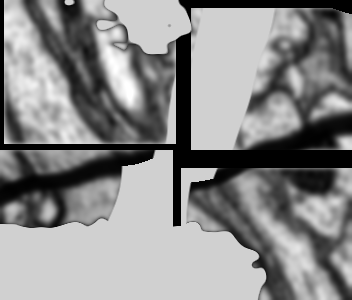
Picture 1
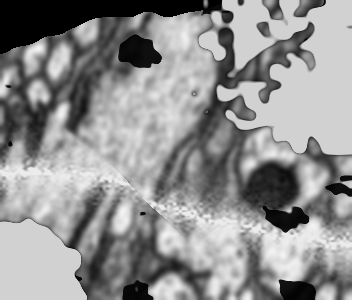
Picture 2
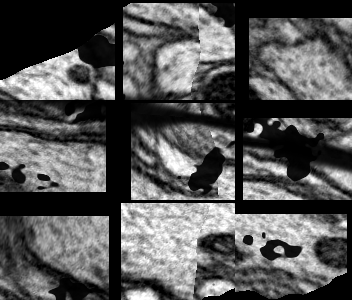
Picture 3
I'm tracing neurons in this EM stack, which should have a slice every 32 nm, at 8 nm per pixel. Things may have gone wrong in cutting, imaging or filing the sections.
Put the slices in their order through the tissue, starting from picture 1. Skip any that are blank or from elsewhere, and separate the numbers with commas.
1, 3, 2

